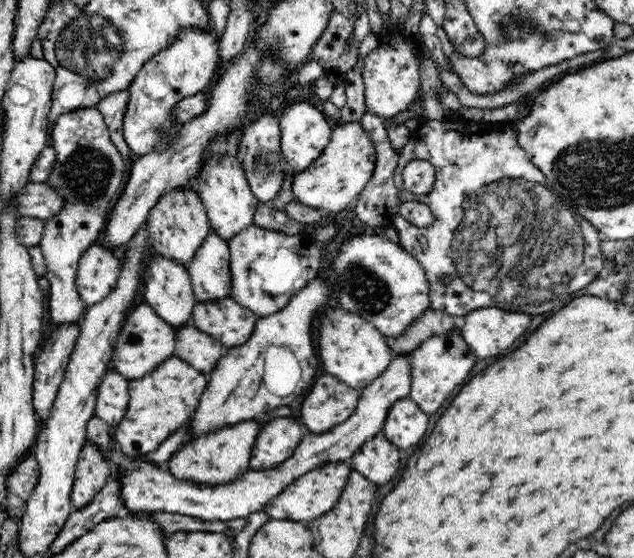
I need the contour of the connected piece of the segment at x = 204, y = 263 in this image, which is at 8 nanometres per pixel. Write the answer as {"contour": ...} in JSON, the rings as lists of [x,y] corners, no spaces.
{"contour":[[[212,229],[186,266],[196,302],[230,296],[230,248],[228,241]]]}

